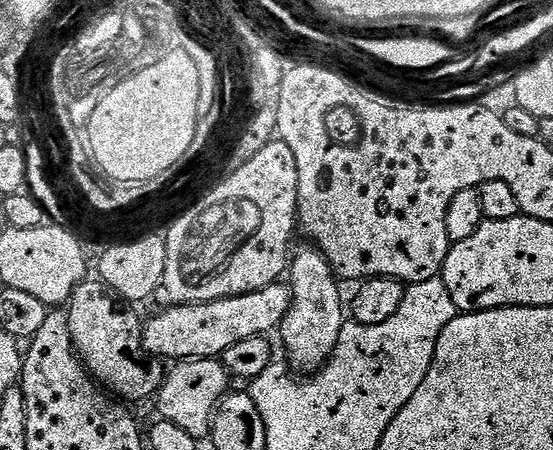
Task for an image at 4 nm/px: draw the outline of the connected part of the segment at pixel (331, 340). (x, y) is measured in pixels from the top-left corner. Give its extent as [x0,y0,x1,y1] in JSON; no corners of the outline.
[278,246,346,374]

